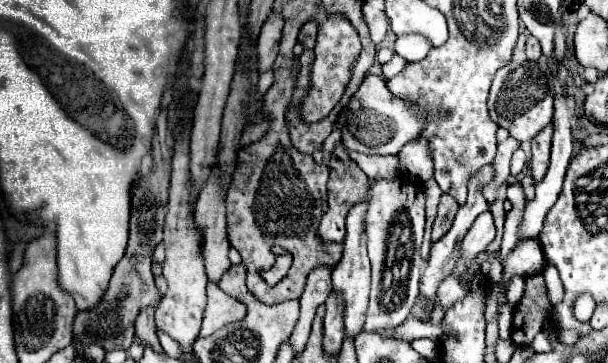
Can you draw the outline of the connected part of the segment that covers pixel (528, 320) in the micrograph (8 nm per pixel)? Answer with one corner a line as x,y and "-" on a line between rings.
533,275
525,279
525,293
517,305
517,313
523,313
523,333
525,341
531,343
533,337
543,329
545,313
551,311
551,301
547,299
547,289
543,275

